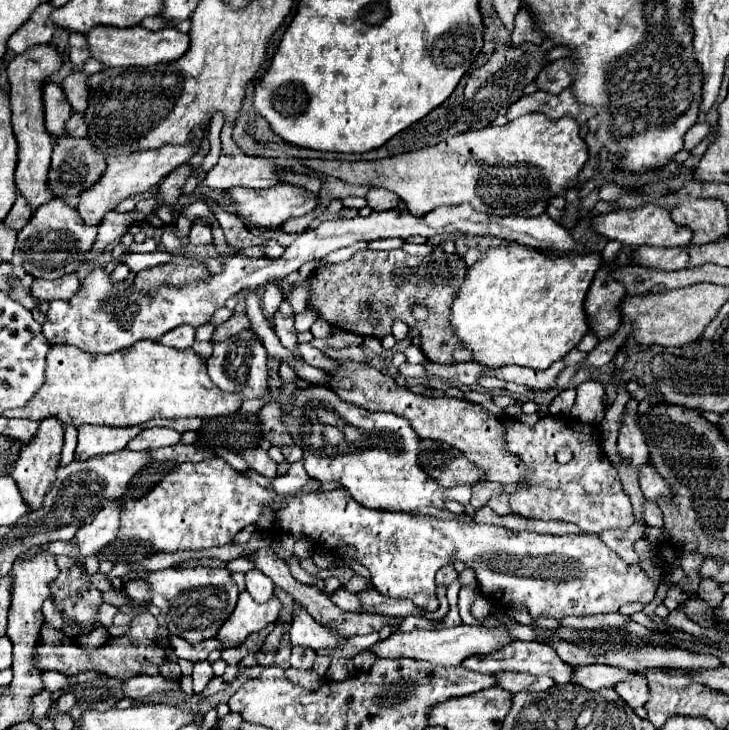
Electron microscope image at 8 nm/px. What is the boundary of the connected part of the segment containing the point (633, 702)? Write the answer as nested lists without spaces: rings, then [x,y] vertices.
[[[628,673],[626,681],[620,681],[614,685],[614,691],[632,707],[642,707],[648,701],[648,685],[644,673]]]

